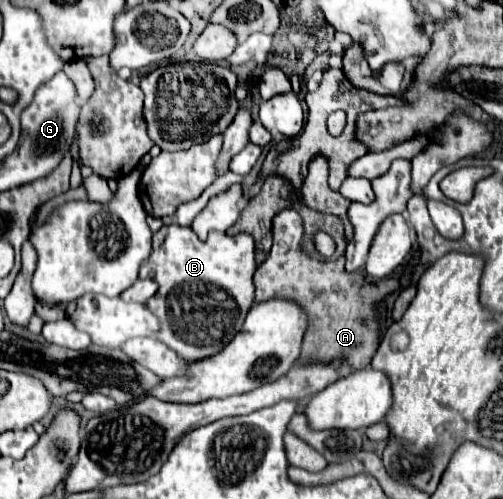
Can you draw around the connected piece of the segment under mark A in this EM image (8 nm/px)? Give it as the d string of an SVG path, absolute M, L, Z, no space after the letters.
M282 210L280 214L274 216L272 220L272 236L274 236L274 244L272 250L268 254L268 258L264 260L264 264L256 270L254 274L254 286L256 286L256 294L254 294L254 302L266 302L272 298L284 298L284 300L292 300L296 302L308 318L308 328L304 332L304 340L302 340L302 354L298 358L298 362L322 362L322 364L340 364L342 368L348 370L362 370L370 364L372 356L378 350L380 344L380 316L378 316L378 304L390 294L400 289L400 282L393 278L393 282L386 278L378 282L367 282L365 279L365 271L360 270L354 273L346 272L345 257L340 257L334 264L322 264L318 260L312 260L308 254L300 252L298 244L302 238L302 218L296 210Z

